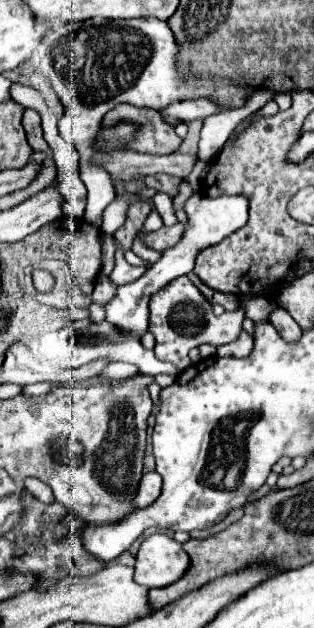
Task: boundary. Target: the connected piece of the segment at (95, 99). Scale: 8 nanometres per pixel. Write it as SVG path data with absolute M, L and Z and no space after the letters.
M158 18L134 20L106 20L106 22L74 22L70 34L60 38L52 34L42 44L40 70L50 80L52 90L64 102L66 112L60 118L60 134L74 144L80 154L80 178L88 190L88 204L84 218L100 226L102 210L114 198L112 176L94 164L94 138L98 124L110 108L122 104L164 108L176 100L206 98L212 94L212 84L184 84L176 72L176 52L172 30Z

